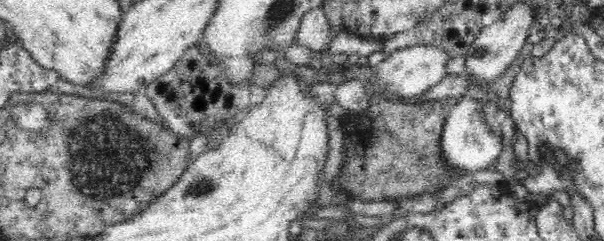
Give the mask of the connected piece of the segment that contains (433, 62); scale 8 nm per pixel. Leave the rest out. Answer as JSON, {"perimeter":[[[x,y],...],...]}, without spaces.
{"perimeter":[[[436,44],[409,46],[408,48],[397,50],[397,52],[386,57],[377,66],[370,69],[370,73],[374,73],[375,77],[377,77],[375,84],[380,86],[380,90],[389,90],[389,92],[397,94],[400,98],[413,99],[427,92],[448,75],[447,62],[449,62],[449,55],[450,52],[446,48],[436,46]]]}

